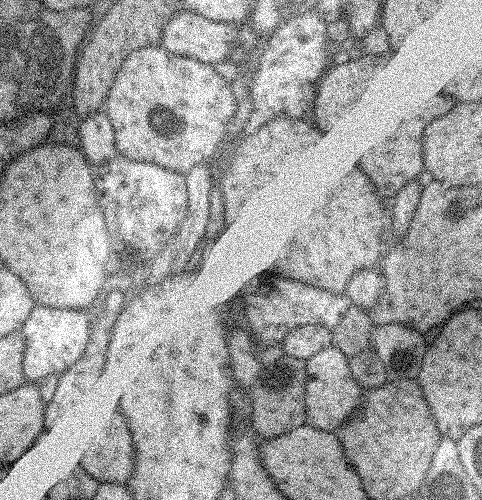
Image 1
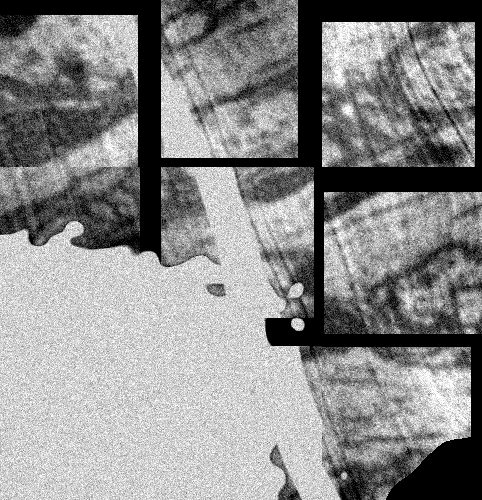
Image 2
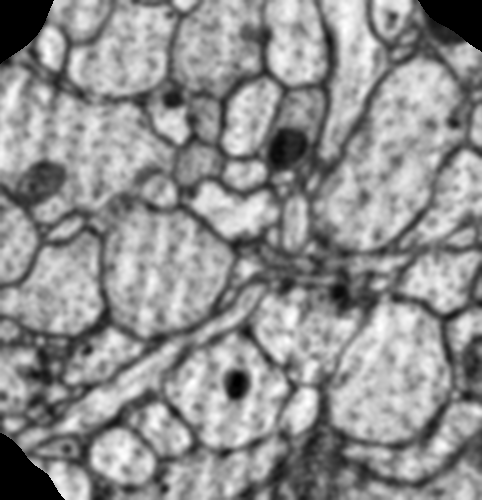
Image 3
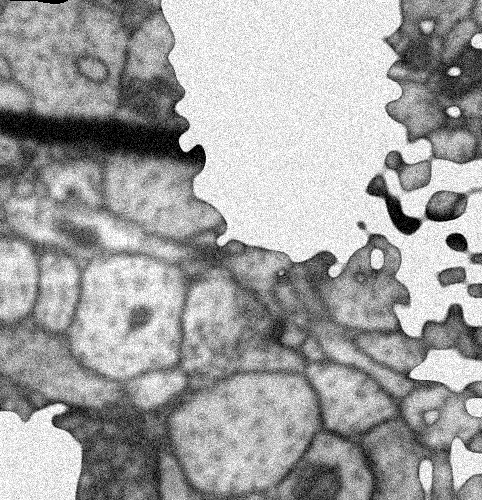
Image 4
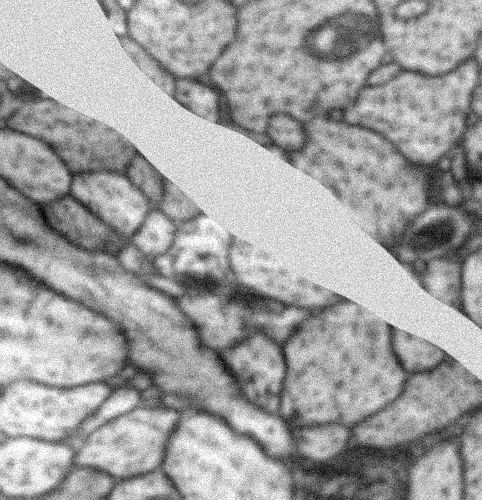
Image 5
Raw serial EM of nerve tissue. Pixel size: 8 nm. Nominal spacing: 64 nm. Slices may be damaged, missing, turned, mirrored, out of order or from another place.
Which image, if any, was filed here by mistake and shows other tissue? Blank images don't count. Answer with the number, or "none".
2

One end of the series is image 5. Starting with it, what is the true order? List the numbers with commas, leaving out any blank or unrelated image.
5, 4, 3, 1

